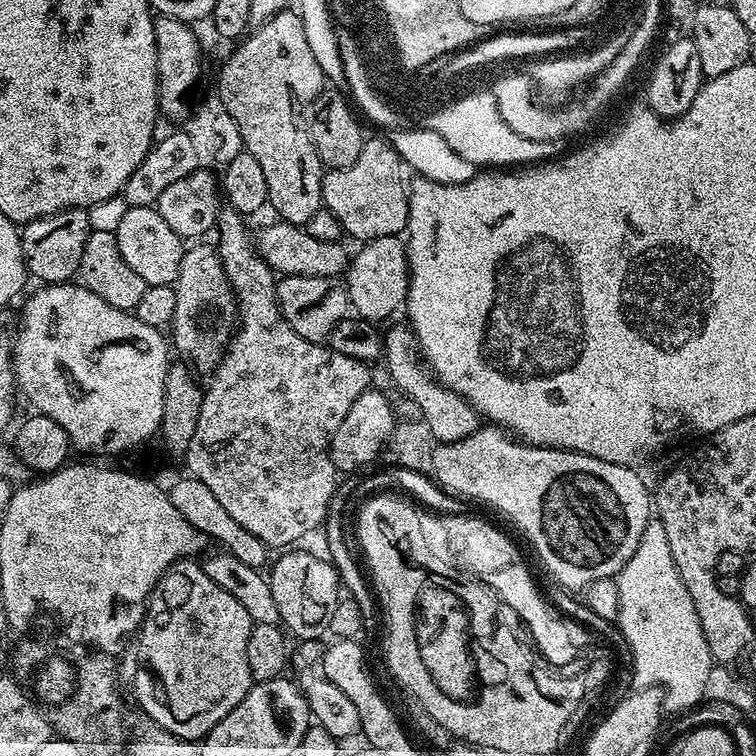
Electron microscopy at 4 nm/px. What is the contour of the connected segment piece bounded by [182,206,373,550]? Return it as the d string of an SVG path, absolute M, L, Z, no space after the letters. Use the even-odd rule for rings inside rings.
M229 206L221 207L216 216L214 247L216 252L219 253L221 265L224 267L229 286L231 286L235 296L238 327L228 341L227 349L220 363L211 373L210 379L212 381L206 384L204 388L202 410L198 414L198 426L194 426L194 438L190 438L190 446L182 460L183 463L188 463L187 475L191 479L204 483L209 488L210 494L214 494L214 498L218 498L220 505L226 509L226 514L230 514L230 518L234 518L234 522L238 522L238 526L250 530L250 534L254 534L254 538L258 538L263 544L267 544L269 549L284 550L295 545L292 543L295 540L302 539L307 532L314 531L316 527L319 529L325 523L331 498L338 492L338 489L336 489L338 470L334 466L330 451L332 435L334 430L338 430L342 418L346 418L350 406L354 406L357 398L373 387L372 372L368 369L371 367L365 361L355 360L346 354L338 354L333 348L324 344L315 344L306 338L302 338L302 334L295 332L290 326L290 322L284 320L284 315L280 309L280 301L276 298L277 273L273 272L271 266L258 255L253 233L248 233L248 228L244 225L244 222L246 222L245 217L238 210Z

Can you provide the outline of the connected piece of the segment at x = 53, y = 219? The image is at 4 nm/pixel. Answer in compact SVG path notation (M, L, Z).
M67 208L23 225L20 241L27 275L44 284L71 281L79 273L82 250L86 247L86 238L91 231L87 211L83 208Z

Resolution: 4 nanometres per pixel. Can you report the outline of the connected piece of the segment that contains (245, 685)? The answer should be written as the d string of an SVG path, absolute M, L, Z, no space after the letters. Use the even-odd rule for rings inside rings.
M195 559L177 560L165 570L155 588L160 596L148 597L144 623L138 629L140 660L152 676L137 678L136 700L144 707L143 715L147 719L178 738L199 742L252 689L254 681L250 666L246 666L246 641L250 638L254 621L250 614L246 614L246 606L241 606L231 594L222 590L222 586L206 578L203 567Z

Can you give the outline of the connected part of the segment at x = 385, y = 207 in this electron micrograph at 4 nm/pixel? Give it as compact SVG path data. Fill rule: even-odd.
M365 139L362 154L357 160L345 168L330 168L323 173L320 182L320 199L323 207L328 209L341 224L343 231L352 235L356 242L367 242L374 238L387 236L400 236L408 227L408 186L409 181L404 180L406 165L394 146L387 139Z

